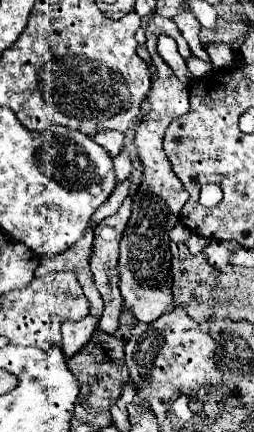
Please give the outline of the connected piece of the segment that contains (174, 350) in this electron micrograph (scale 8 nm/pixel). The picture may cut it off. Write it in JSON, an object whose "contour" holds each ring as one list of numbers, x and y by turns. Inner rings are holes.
{"contour":[[181,307,173,309,171,313,161,315,153,323,137,323,131,317,131,313,125,311,125,313,121,313,121,319,119,319,119,335,127,337,127,343,125,343,125,365,129,367,131,381,139,389,137,403,149,405,151,399,159,399,159,401,167,403,175,391,179,391,181,395,189,397,195,387,205,387,205,385,215,387,221,381,221,371,215,365,215,353,213,353,215,351,215,341]]}

